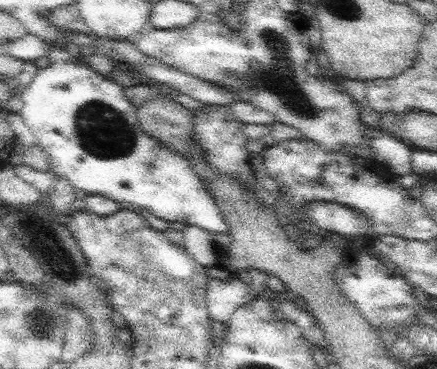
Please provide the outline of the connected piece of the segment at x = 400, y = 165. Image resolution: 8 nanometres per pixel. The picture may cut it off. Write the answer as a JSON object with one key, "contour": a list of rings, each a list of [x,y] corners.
{"contour":[[[377,129],[365,131],[365,141],[369,141],[369,145],[373,147],[375,161],[387,167],[387,171],[391,171],[397,177],[411,173],[413,147],[409,143],[403,143],[401,139]]]}

